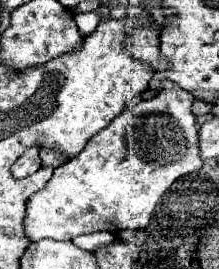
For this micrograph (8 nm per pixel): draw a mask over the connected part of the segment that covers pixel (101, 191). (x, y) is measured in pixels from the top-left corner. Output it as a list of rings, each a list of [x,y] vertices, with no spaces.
[[[163,78],[161,90],[151,100],[141,100],[127,114],[119,114],[103,132],[93,136],[83,152],[73,160],[65,162],[55,170],[53,178],[39,190],[31,200],[27,200],[25,214],[25,236],[29,242],[43,238],[51,240],[71,240],[79,234],[91,234],[107,230],[119,234],[127,228],[147,228],[151,214],[159,198],[167,188],[181,176],[197,172],[203,166],[199,156],[199,132],[195,128],[195,116],[191,112],[193,104],[191,92],[179,88],[179,84]]]

